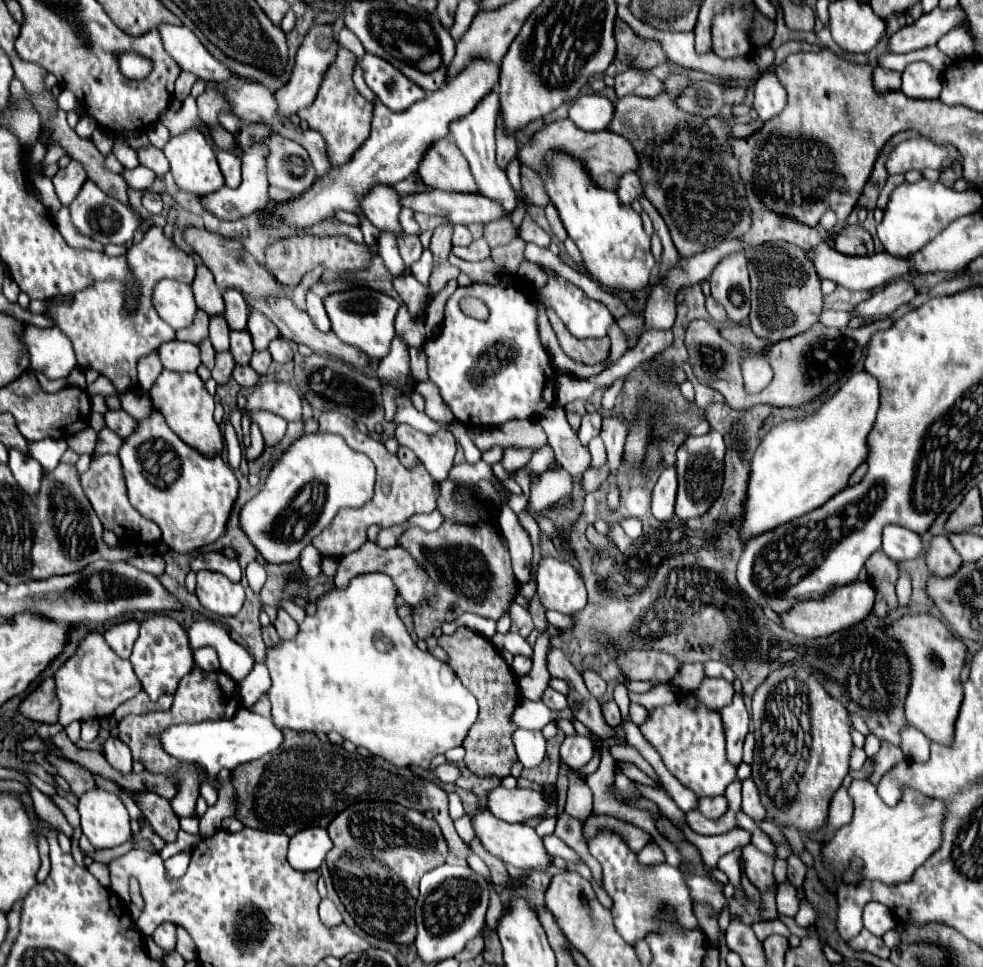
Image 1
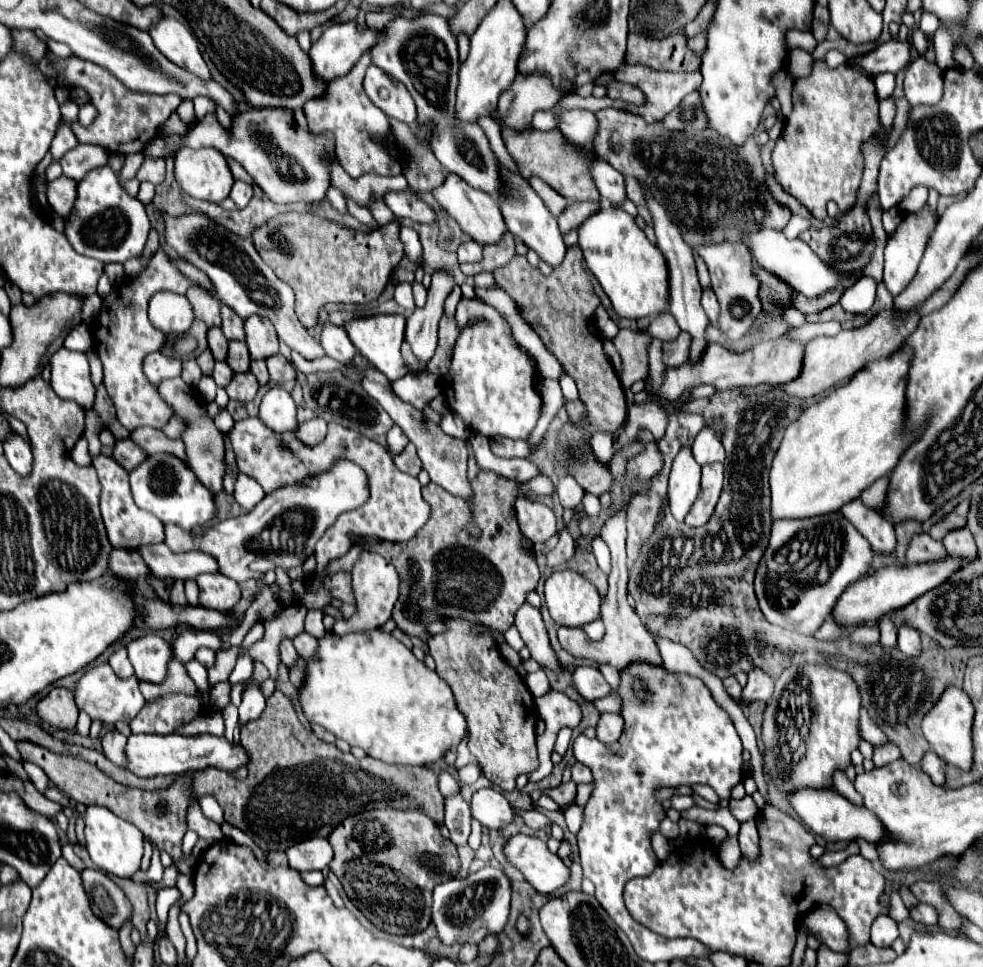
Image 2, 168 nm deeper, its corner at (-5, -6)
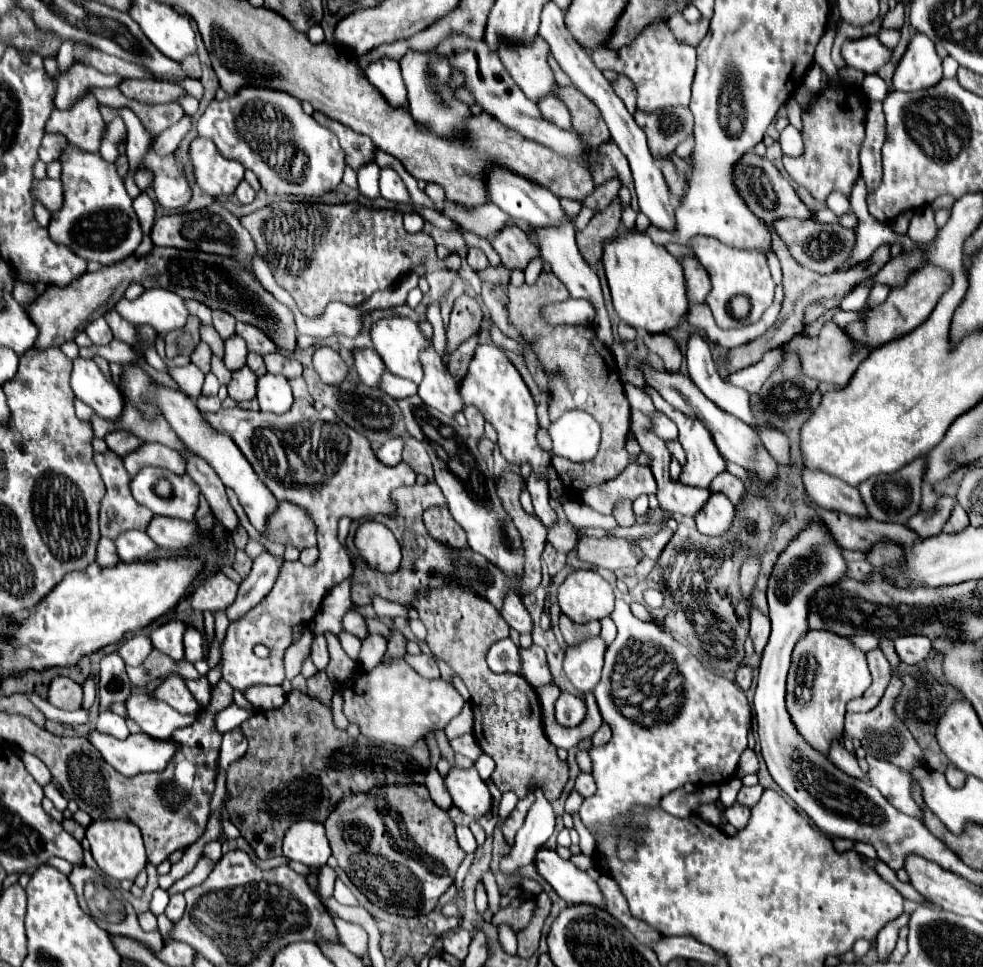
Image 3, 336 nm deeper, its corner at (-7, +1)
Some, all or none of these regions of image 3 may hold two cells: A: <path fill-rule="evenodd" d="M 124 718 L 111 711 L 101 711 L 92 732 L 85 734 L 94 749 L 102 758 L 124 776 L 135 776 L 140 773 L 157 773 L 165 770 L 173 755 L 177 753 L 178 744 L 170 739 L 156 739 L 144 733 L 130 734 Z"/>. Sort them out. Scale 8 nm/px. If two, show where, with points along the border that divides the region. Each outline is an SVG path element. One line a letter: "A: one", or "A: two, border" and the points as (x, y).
A: two, border (93, 727), (103, 733), (115, 735), (119, 738), (130, 735)

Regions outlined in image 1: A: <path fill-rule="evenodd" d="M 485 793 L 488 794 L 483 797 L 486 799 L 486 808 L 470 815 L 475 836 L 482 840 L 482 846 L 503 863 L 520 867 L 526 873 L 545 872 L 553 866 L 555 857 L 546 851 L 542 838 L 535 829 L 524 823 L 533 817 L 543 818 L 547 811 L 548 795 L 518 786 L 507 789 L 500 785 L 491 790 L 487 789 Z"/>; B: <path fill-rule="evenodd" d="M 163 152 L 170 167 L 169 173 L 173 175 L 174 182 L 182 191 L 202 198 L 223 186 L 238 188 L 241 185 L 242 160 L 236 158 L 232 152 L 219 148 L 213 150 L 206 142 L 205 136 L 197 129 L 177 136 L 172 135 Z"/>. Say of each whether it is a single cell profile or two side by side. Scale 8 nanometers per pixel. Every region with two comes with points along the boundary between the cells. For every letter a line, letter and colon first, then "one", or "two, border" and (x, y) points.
A: two, border (486, 808), (497, 818), (508, 822), (523, 822)
B: two, border (215, 150), (215, 156), (225, 185)

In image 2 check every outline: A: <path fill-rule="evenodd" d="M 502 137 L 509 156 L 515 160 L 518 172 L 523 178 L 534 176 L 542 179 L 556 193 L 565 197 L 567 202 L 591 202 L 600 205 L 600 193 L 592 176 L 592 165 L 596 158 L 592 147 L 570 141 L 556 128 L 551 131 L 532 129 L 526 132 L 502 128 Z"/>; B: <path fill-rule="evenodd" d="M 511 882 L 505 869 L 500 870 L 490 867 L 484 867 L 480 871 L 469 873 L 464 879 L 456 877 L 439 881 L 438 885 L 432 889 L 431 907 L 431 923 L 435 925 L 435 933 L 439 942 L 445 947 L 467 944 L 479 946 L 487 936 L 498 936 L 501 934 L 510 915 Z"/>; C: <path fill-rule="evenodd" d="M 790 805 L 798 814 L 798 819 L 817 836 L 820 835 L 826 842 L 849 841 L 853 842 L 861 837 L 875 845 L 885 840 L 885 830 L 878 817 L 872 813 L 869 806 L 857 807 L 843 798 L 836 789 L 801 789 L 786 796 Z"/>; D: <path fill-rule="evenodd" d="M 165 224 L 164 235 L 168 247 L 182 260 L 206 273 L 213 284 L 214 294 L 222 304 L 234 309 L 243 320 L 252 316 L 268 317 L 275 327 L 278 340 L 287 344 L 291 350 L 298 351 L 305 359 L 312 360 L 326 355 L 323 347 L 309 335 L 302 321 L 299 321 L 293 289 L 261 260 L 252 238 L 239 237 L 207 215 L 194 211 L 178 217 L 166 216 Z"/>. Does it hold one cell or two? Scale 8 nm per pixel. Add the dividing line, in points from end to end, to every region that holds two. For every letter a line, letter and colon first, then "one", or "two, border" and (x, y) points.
A: one
B: one
C: one
D: one

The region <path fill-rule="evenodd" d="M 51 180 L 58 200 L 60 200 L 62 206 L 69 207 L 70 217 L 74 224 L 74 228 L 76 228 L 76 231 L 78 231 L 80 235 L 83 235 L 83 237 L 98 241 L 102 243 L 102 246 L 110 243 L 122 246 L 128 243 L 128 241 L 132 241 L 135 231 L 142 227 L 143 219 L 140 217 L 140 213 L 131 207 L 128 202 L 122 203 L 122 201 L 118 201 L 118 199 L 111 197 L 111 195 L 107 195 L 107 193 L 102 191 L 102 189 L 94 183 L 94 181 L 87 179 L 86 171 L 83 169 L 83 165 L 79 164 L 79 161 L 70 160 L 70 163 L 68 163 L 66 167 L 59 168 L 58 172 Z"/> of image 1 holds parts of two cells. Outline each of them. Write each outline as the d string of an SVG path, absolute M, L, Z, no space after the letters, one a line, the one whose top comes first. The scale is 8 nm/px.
M70 160L66 167L59 168L51 180L60 203L62 206L69 207L75 196L78 196L84 182L86 182L87 175L79 161Z
M90 179L84 182L78 196L75 196L72 204L69 205L69 212L76 231L83 237L102 243L102 246L110 243L122 246L128 241L132 241L135 231L142 227L143 219L136 209L131 207L128 202L122 203L111 195L107 195Z

